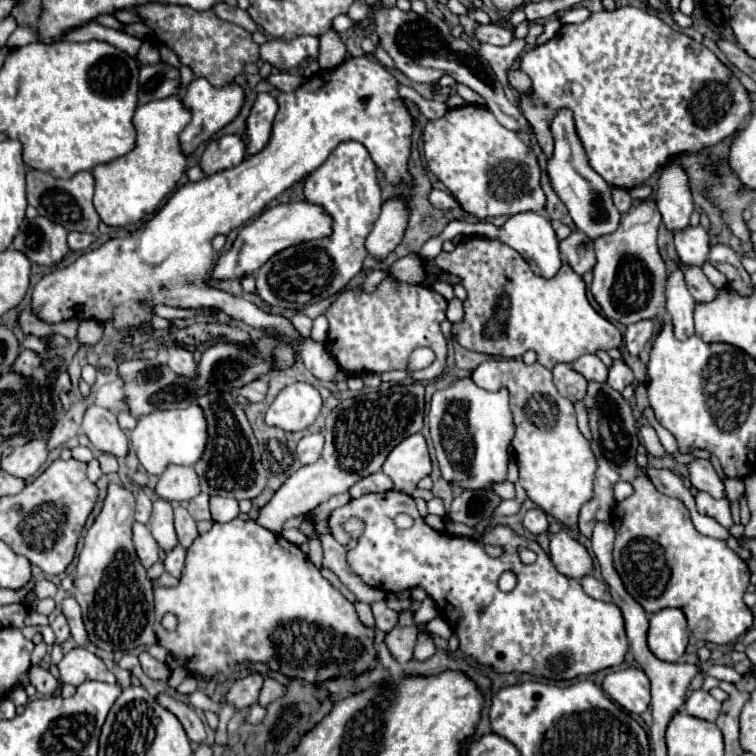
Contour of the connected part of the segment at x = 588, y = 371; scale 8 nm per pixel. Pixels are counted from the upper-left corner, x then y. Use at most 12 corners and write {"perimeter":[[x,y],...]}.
{"perimeter":[[581,355],[573,369],[587,381],[607,381],[599,357]]}

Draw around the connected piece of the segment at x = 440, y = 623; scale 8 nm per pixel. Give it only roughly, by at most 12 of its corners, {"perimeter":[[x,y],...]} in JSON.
{"perimeter":[[441,617],[429,621],[425,629],[431,635],[453,635],[449,623]]}

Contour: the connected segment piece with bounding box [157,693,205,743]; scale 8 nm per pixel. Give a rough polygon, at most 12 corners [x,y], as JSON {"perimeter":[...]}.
{"perimeter":[[167,693],[157,701],[181,721],[191,741],[205,739],[205,725],[183,701]]}

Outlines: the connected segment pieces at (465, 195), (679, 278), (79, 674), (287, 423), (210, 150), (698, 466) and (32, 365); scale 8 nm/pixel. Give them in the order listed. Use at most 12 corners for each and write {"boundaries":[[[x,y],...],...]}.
{"boundaries":[[[487,107],[427,123],[429,171],[465,213],[545,209],[535,153]],[[683,271],[667,279],[667,313],[675,337],[695,333],[697,301],[687,289]],[[83,647],[59,661],[61,683],[115,683],[105,663]],[[309,383],[287,385],[265,413],[279,429],[307,429],[321,411]],[[237,135],[211,141],[201,157],[205,175],[239,165],[245,141]],[[707,459],[689,463],[695,489],[727,497],[723,481]],[[23,349],[9,371],[31,377],[41,369],[45,359]]]}

